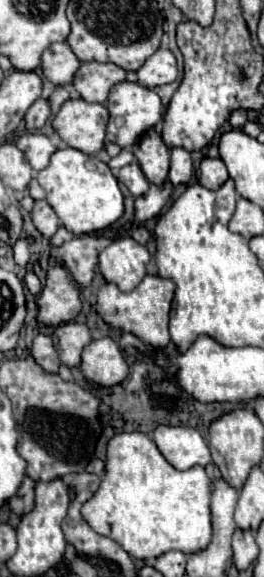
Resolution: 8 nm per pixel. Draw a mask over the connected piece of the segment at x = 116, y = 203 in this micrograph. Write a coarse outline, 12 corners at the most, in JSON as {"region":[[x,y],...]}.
{"region":[[57,149],[37,173],[65,229],[107,229],[123,195],[103,161]]}

